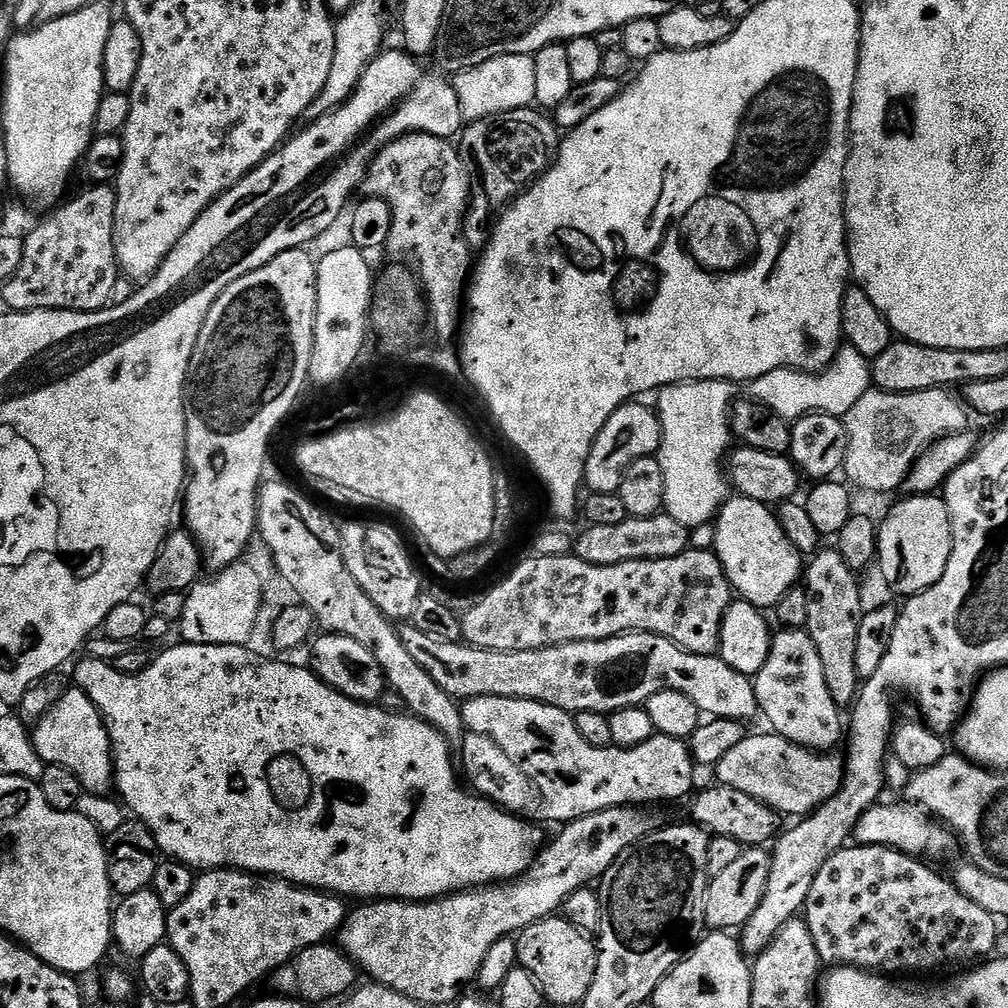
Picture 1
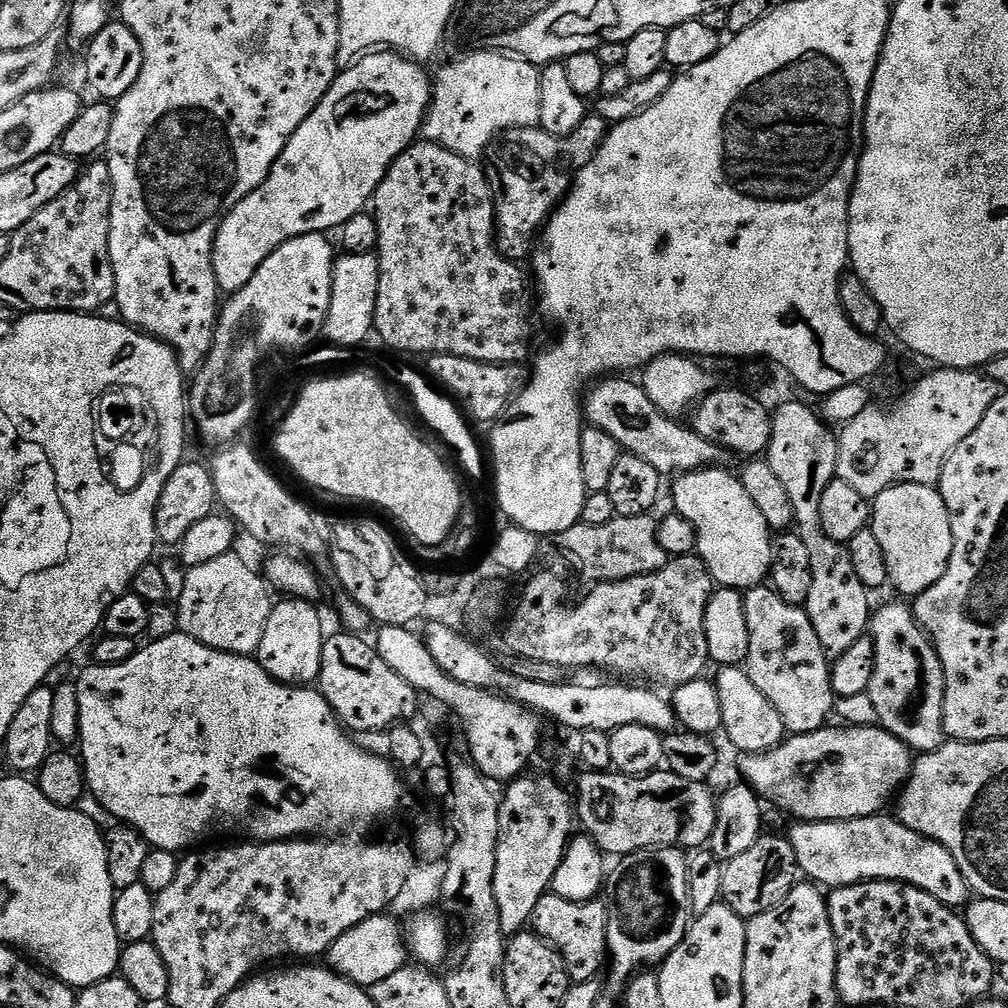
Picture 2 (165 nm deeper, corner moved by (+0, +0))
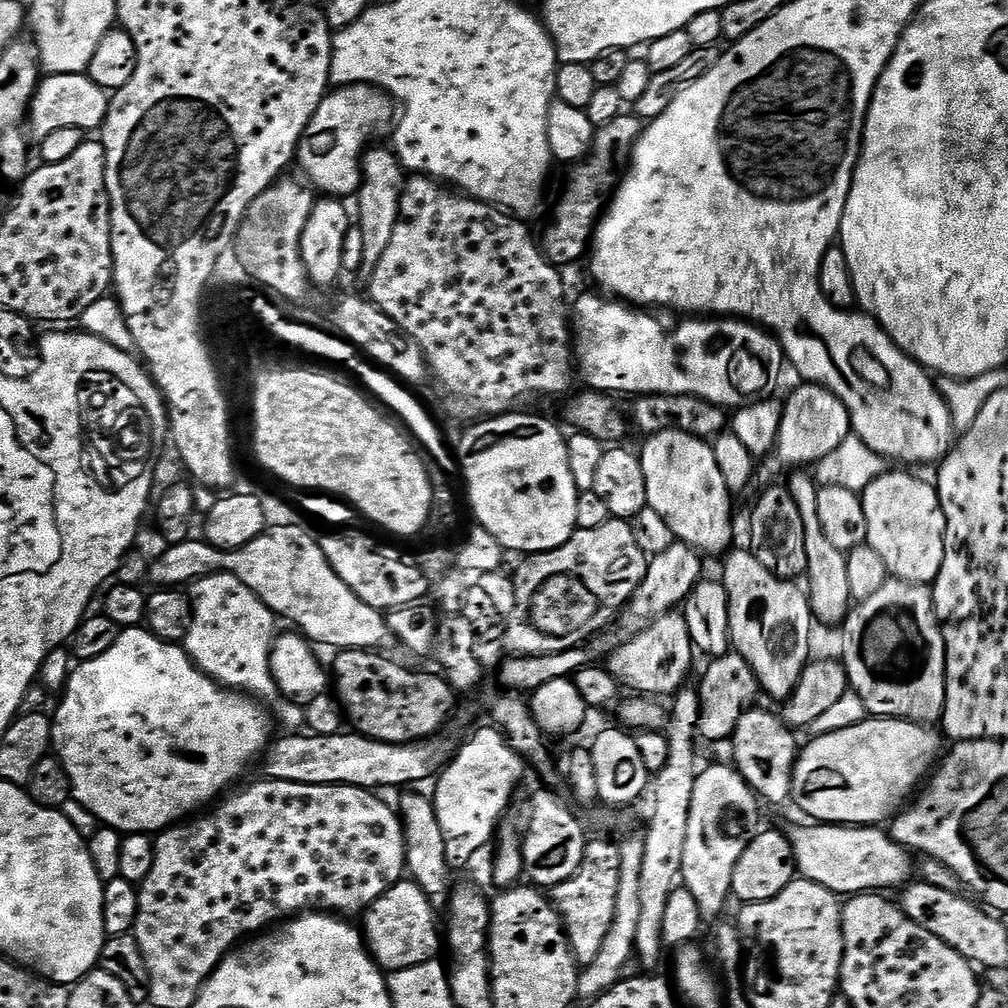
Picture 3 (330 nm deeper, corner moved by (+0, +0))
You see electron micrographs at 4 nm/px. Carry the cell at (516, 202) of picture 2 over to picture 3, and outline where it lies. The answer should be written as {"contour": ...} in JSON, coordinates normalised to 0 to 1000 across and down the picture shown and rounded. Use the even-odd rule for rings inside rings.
{"contour":[[[617,113],[594,124],[591,136],[587,139],[585,154],[578,161],[572,161],[563,168],[563,176],[556,187],[556,195],[548,206],[548,215],[540,226],[540,235],[537,233],[534,238],[536,249],[547,262],[561,264],[578,254],[580,257],[592,221],[627,158],[627,150],[636,130],[637,120],[630,113]]]}

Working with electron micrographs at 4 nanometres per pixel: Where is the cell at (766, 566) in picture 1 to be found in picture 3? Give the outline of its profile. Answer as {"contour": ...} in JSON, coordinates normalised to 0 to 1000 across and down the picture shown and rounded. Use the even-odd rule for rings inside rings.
{"contour":[[[668,425],[650,429],[638,438],[639,445],[634,445],[633,451],[637,470],[641,472],[643,503],[661,514],[661,522],[665,522],[668,533],[674,539],[684,540],[695,550],[703,548],[713,553],[721,549],[727,543],[728,492],[720,482],[720,474],[716,474],[716,466],[712,466],[705,439]]]}

